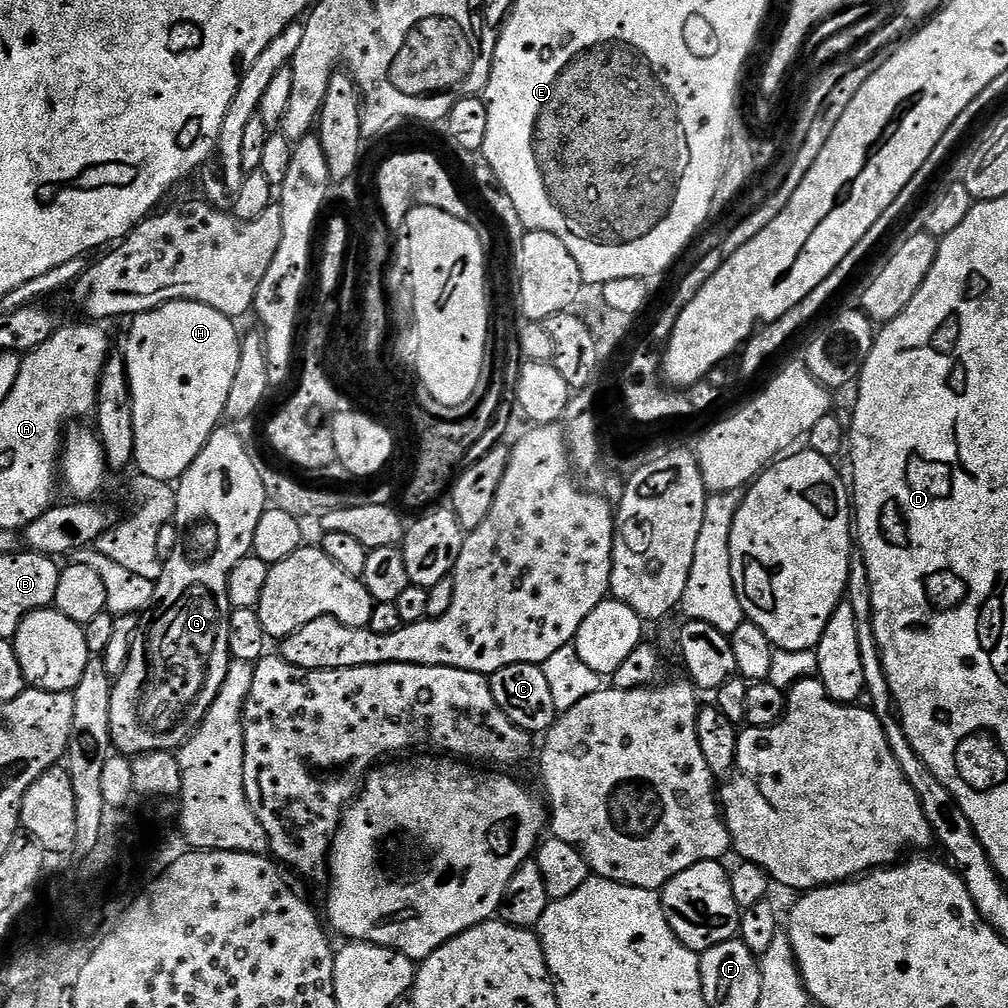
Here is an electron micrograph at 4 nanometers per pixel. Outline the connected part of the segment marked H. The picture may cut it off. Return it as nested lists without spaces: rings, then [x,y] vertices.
[[[175,300],[169,304],[163,304],[161,308],[155,308],[144,312],[140,316],[131,317],[132,329],[128,332],[128,346],[124,350],[125,363],[128,365],[128,378],[133,396],[134,412],[134,456],[135,467],[142,475],[149,475],[152,478],[167,480],[169,482],[179,481],[186,469],[192,465],[194,458],[206,446],[206,442],[212,437],[212,431],[221,427],[226,416],[226,402],[230,398],[230,390],[234,386],[235,375],[238,374],[240,358],[241,333],[236,333],[236,328],[231,319],[214,310],[209,304],[199,304],[189,300]]]

